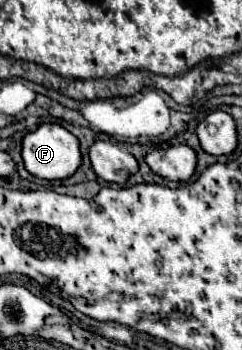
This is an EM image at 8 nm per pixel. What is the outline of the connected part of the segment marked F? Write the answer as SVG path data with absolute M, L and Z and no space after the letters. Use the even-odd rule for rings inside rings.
M42 124L38 126L38 130L26 134L22 140L22 158L26 170L36 178L44 178L44 180L70 178L82 164L78 138L60 124Z

